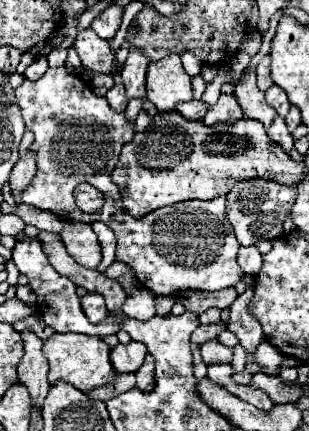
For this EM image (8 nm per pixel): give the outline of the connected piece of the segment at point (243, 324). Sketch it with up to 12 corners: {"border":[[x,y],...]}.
{"border":[[252,287],[230,305],[228,331],[248,355],[246,369],[260,373],[254,351],[262,343],[260,323],[248,313]]}

